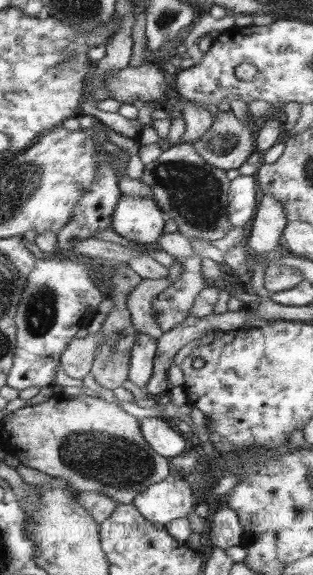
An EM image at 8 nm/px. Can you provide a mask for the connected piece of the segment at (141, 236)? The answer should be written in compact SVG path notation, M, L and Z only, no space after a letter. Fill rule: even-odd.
M122 194L112 215L112 228L126 240L135 241L142 247L156 242L164 233L166 213L154 198Z

